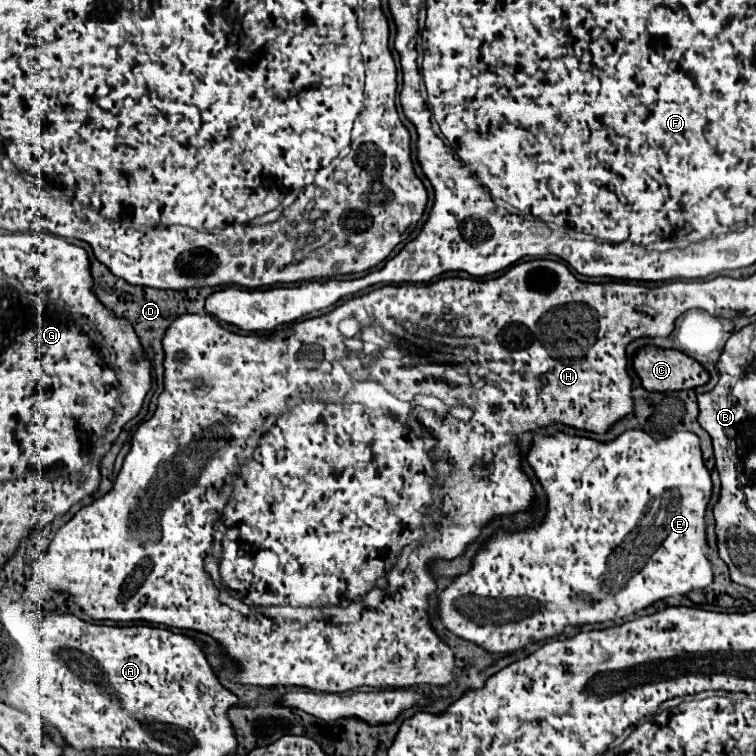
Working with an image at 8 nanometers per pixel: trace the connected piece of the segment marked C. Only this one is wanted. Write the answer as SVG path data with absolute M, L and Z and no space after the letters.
M644 347L634 357L634 371L650 393L682 391L706 385L708 371L692 357L674 349Z

